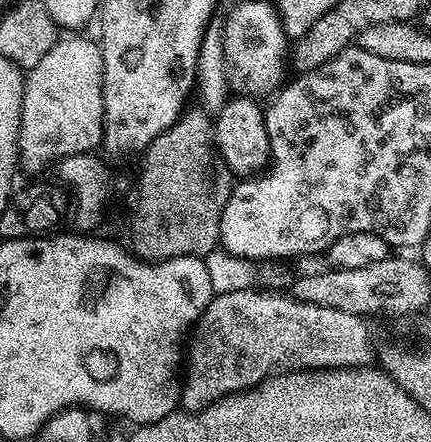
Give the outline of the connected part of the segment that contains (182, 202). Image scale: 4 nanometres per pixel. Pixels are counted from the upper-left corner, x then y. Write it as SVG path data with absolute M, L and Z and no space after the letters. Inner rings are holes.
M201 107L187 108L178 118L176 123L168 131L164 131L160 135L156 135L152 139L152 143L141 154L142 174L138 177L138 198L134 201L134 214L130 217L130 241L134 244L135 258L144 261L167 261L173 257L200 257L209 258L209 253L219 248L220 245L220 219L224 215L224 207L228 207L228 199L232 195L236 184L236 178L230 172L228 163L224 163L224 159L220 155L220 151L216 147L216 139L214 138L214 122L212 117Z

